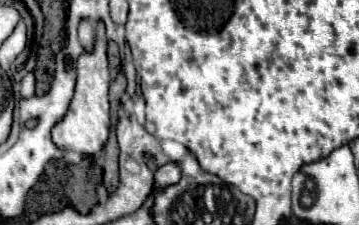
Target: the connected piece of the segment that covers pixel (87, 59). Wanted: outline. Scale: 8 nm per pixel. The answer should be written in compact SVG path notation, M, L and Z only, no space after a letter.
M97 22L95 30L97 30L97 36L95 36L93 52L83 52L77 58L77 84L75 84L75 96L71 100L69 112L53 128L53 142L59 148L75 150L81 154L91 154L91 156L97 156L97 152L101 152L111 127L109 103L111 76L107 66L107 38L105 38L103 22Z

